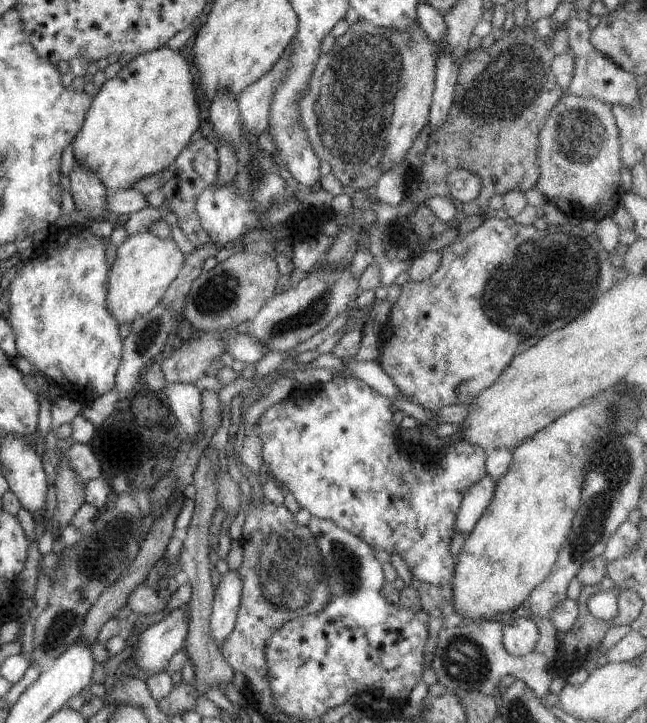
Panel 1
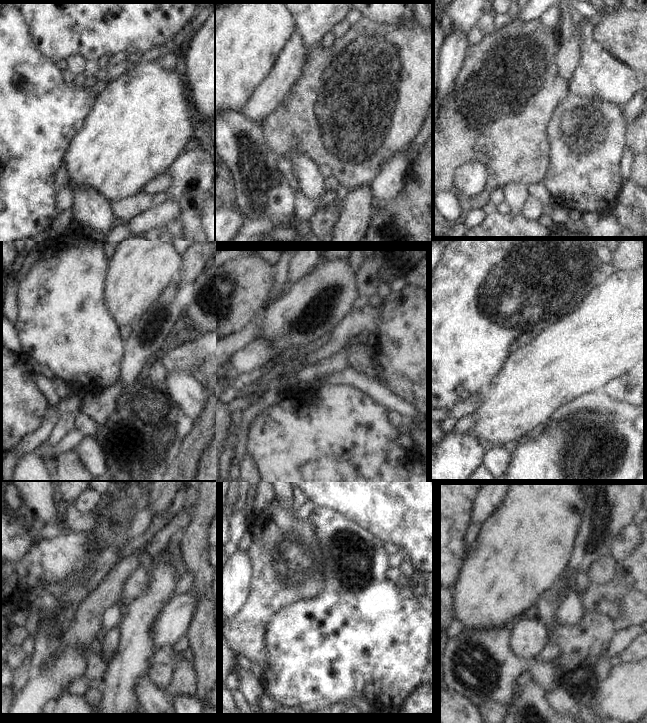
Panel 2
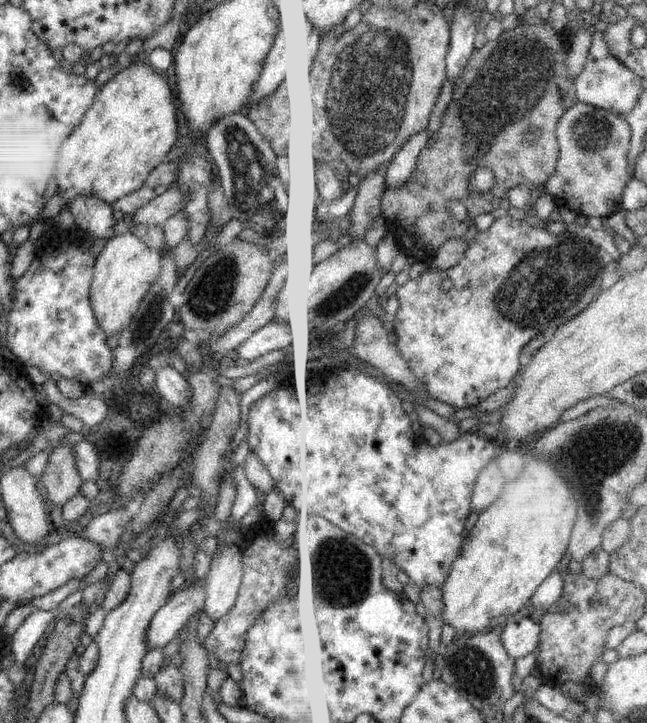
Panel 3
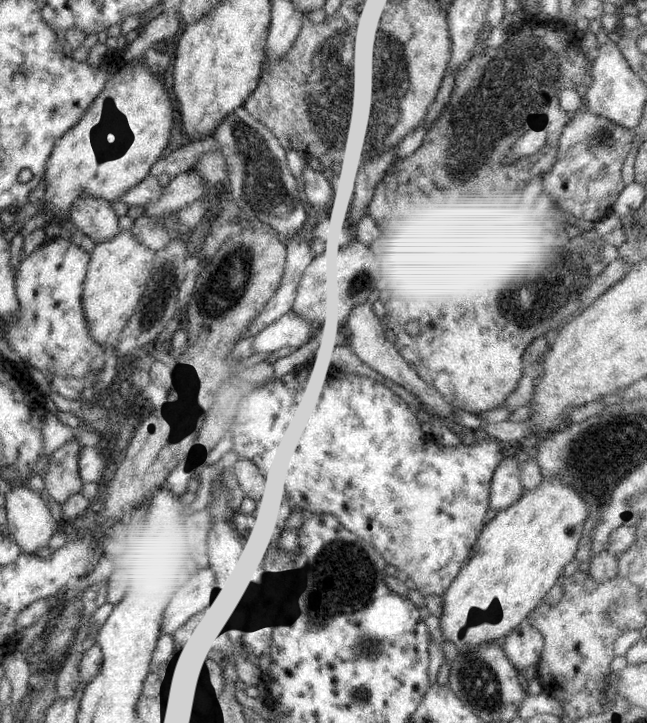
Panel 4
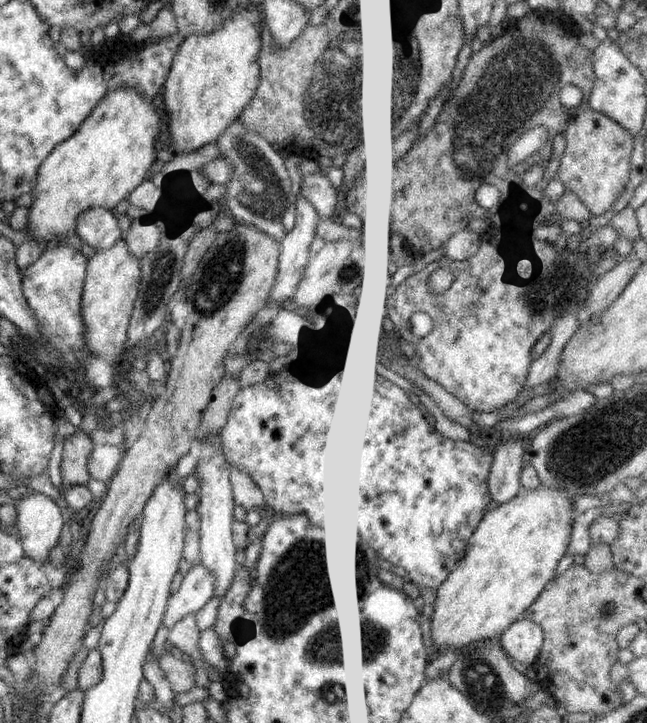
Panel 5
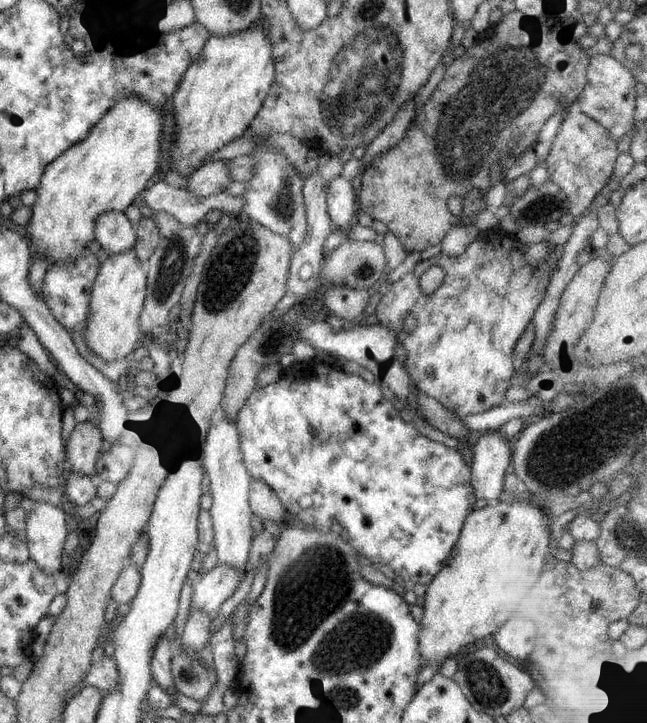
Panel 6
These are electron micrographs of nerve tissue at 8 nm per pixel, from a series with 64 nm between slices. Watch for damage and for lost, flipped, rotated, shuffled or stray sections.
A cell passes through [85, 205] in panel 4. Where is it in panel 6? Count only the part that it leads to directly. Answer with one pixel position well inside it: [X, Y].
[112, 231]

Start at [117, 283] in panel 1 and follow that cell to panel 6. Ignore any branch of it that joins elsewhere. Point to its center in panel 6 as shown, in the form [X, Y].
[113, 330]

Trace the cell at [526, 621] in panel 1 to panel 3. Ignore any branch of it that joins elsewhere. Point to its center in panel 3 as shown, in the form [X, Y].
[520, 637]

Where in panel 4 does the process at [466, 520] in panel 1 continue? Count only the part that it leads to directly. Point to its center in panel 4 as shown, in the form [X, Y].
[506, 488]

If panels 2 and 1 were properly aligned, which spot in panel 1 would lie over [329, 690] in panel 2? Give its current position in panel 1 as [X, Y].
[322, 701]

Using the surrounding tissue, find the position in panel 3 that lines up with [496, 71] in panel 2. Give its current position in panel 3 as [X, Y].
[501, 76]

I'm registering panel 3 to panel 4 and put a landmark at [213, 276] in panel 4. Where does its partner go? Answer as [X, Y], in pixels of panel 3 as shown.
[203, 277]

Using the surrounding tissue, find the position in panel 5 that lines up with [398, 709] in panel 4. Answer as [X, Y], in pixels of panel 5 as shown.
[393, 702]

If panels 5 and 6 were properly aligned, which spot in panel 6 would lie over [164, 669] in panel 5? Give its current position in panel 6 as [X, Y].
[175, 674]

